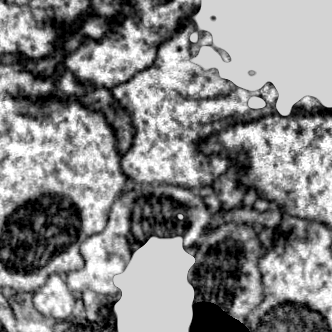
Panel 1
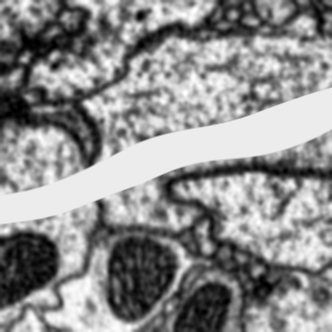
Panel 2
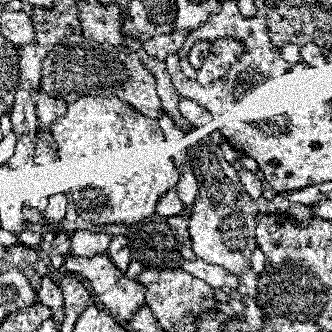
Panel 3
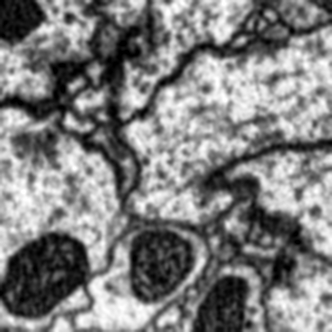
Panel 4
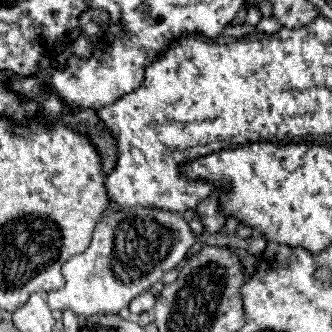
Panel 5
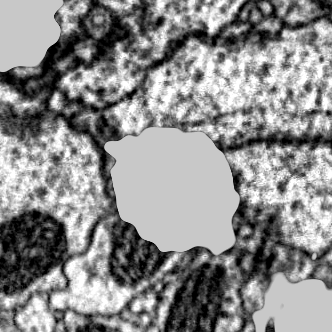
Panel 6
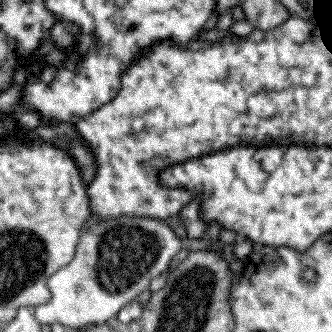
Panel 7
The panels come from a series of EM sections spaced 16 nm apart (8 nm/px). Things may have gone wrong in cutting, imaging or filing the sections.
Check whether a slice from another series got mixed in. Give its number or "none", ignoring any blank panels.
3

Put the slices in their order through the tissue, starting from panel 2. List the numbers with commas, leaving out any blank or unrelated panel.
2, 7, 5, 1, 6, 4

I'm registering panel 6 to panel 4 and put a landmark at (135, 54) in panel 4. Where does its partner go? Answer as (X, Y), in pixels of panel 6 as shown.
(128, 37)

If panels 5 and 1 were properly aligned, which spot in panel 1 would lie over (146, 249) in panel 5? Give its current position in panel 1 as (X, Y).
(163, 226)

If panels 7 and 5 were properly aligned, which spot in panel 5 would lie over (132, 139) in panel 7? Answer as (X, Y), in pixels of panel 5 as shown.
(153, 130)

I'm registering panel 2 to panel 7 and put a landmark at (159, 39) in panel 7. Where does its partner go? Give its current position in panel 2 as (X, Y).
(168, 27)

